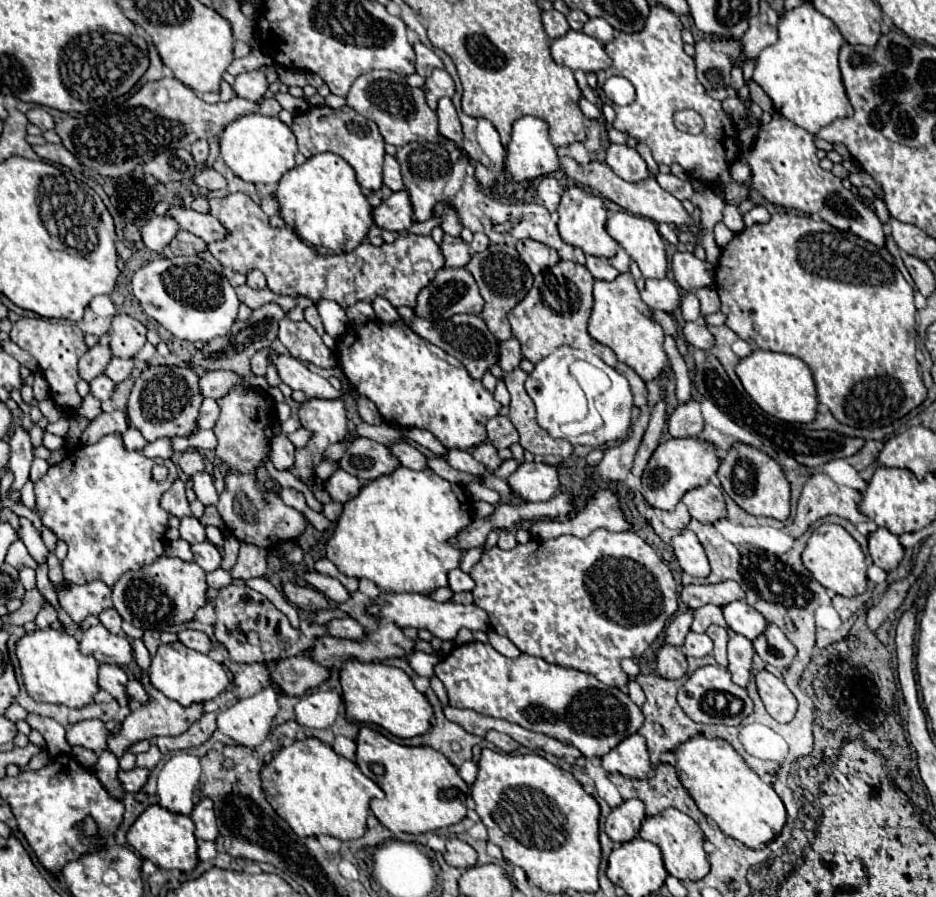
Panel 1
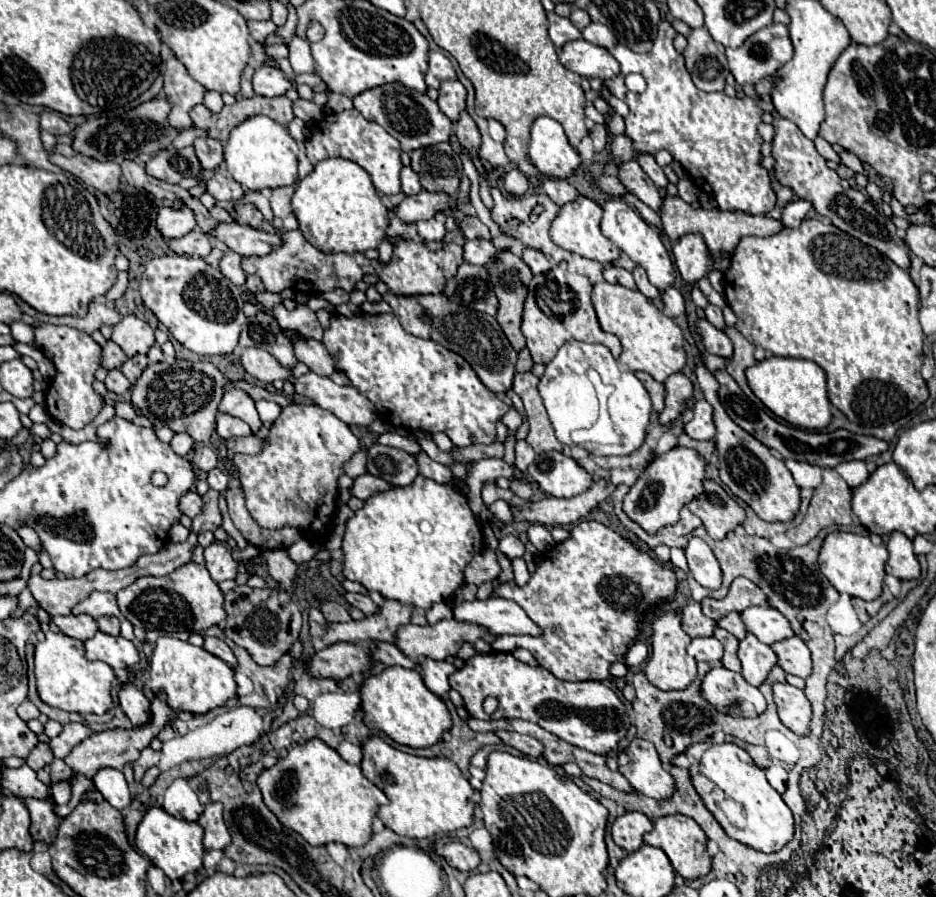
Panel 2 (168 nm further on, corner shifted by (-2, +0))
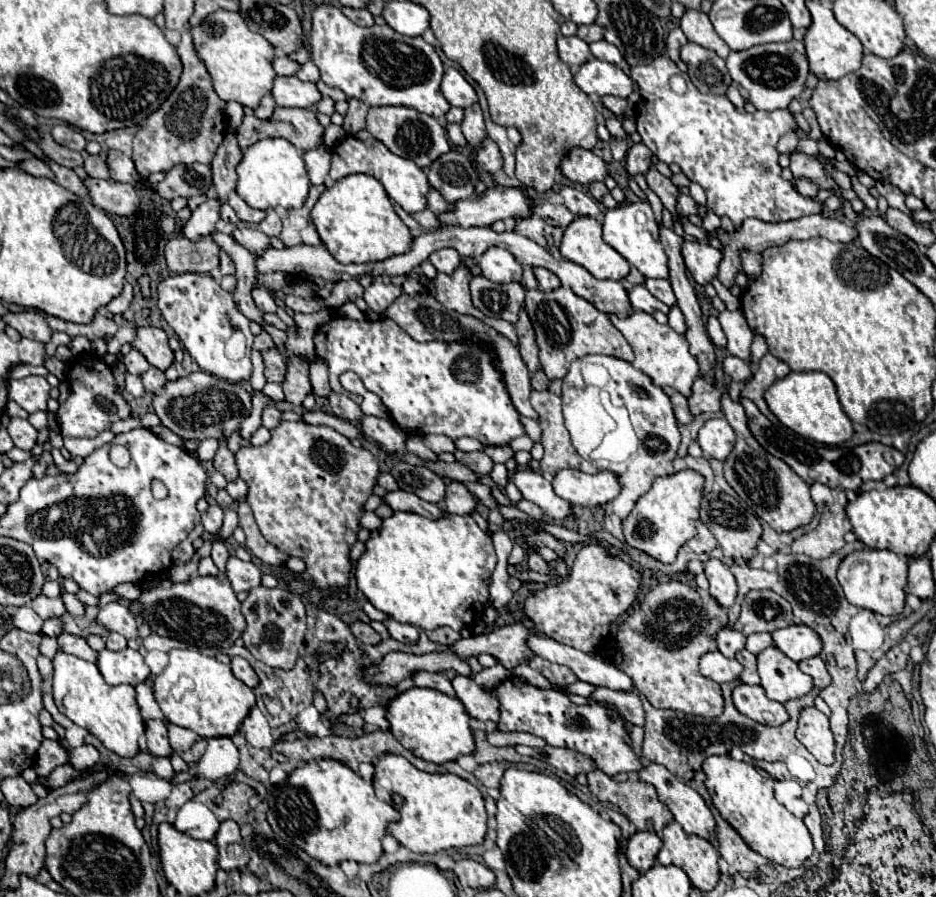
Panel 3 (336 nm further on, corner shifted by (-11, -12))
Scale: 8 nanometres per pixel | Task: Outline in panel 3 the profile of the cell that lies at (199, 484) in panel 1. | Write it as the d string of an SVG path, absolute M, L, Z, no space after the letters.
M241 478L229 482L225 490L227 490L227 494L229 494L233 500L241 500L241 498L247 496L247 484L245 484Z

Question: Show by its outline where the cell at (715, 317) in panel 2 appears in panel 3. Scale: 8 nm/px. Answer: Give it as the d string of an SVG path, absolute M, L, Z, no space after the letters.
M723 310L719 314L719 322L723 326L723 332L727 336L727 350L749 362L749 348L751 348L751 342L753 342L753 332L751 328L747 326L745 322L745 316L741 310L735 310L735 312L729 312L729 310Z

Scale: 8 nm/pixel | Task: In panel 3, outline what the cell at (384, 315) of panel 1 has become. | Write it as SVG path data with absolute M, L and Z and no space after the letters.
M375 280L369 288L365 288L365 302L369 306L369 310L373 310L375 314L385 312L397 298L401 296L401 288L393 286L393 284L383 284L381 280Z

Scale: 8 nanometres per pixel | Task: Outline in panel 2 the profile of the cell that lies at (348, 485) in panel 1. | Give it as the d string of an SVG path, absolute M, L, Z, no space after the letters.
M364 474L364 476L358 476L354 480L354 486L352 486L352 496L360 498L360 500L368 500L370 496L378 494L378 492L384 492L392 488L386 480L378 478L378 476L372 476L372 474Z

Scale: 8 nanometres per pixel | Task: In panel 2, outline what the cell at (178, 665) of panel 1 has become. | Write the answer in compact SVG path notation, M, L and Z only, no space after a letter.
M172 636L158 638L146 686L156 694L166 694L166 704L172 710L190 714L206 714L218 706L224 706L230 698L236 696L234 670L224 660L204 648L192 646L190 642L182 642Z

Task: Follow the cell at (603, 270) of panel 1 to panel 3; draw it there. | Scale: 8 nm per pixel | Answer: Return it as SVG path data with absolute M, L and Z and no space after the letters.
M635 286L633 290L627 292L627 296L629 296L629 302L631 302L633 308L643 310L643 312L647 312L647 314L653 314L655 310L661 310L663 314L669 312L669 306L665 306L665 304L659 302L655 296L651 296L645 286Z

